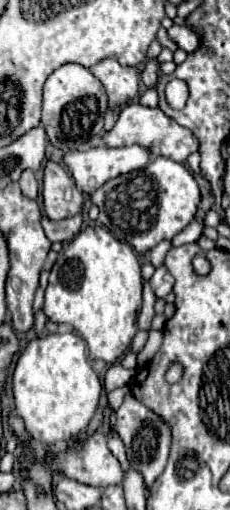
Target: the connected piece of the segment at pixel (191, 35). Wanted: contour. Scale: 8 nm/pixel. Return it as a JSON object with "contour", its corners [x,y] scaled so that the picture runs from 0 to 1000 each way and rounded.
{"contour":[[[757,47],[726,59],[735,73],[765,82],[783,96],[839,102],[865,90],[857,69],[826,57]]]}

